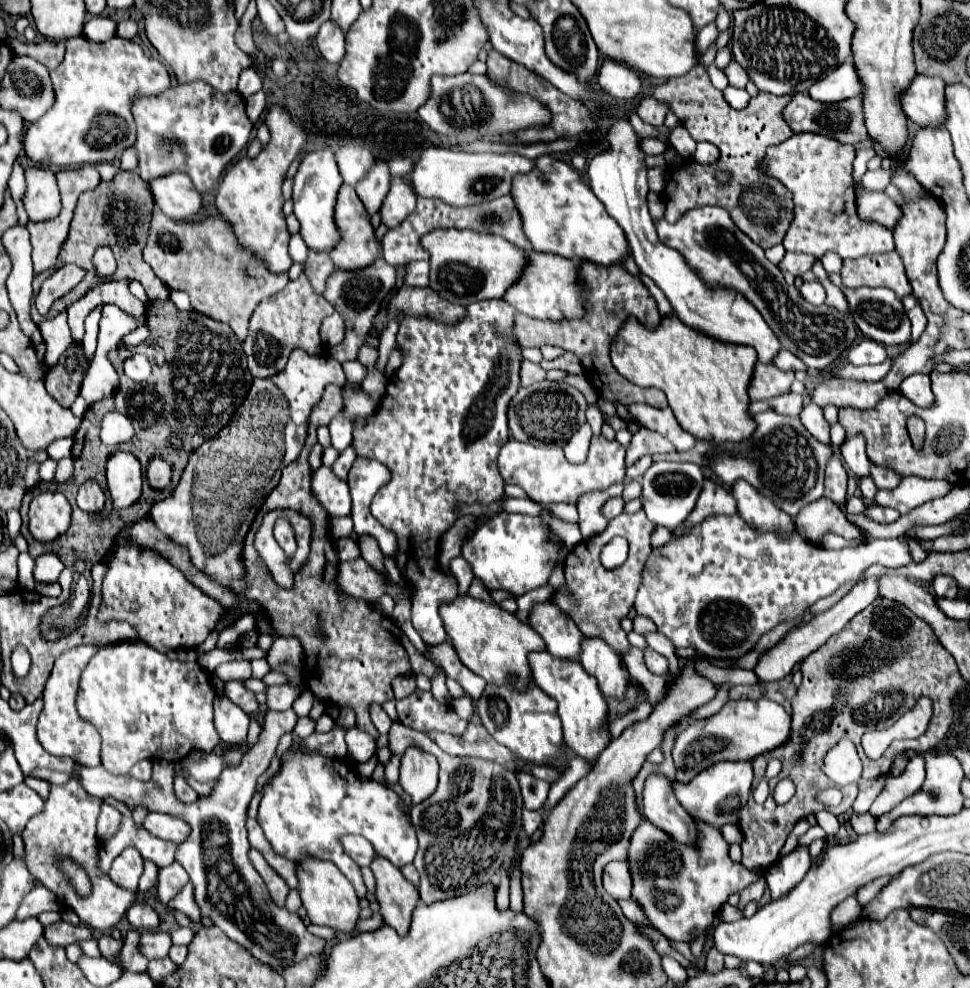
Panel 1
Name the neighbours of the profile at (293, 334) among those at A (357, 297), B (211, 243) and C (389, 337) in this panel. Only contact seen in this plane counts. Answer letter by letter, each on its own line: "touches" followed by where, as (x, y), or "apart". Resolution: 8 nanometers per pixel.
A: touches (329, 302)
B: touches (257, 305)
C: apart

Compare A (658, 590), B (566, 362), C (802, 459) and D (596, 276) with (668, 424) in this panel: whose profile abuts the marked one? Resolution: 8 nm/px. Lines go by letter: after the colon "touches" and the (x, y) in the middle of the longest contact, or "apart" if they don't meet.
A: apart
B: apart
C: touches (686, 450)
D: touches (649, 404)

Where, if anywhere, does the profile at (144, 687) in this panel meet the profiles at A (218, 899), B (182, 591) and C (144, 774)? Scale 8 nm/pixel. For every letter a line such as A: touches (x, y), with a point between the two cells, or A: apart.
A: touches (111, 773)
B: touches (152, 646)
C: touches (137, 763)

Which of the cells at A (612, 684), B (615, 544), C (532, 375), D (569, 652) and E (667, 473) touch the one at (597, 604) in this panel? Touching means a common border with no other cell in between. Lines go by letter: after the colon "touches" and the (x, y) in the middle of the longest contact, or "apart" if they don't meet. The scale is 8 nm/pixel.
A: touches (604, 642)
B: touches (606, 544)
C: apart
D: touches (569, 616)
E: touches (647, 517)

